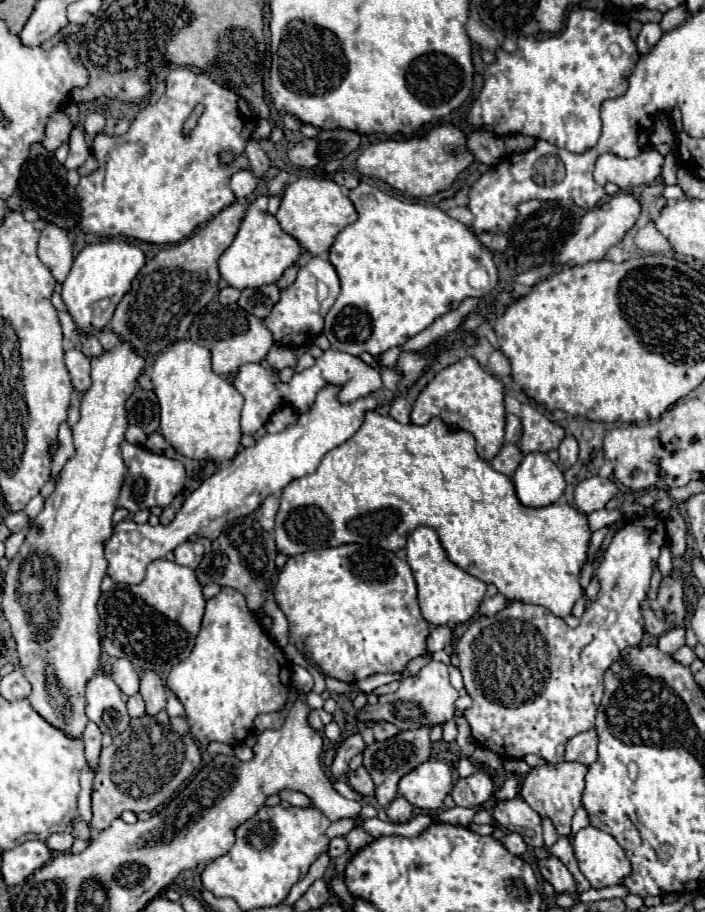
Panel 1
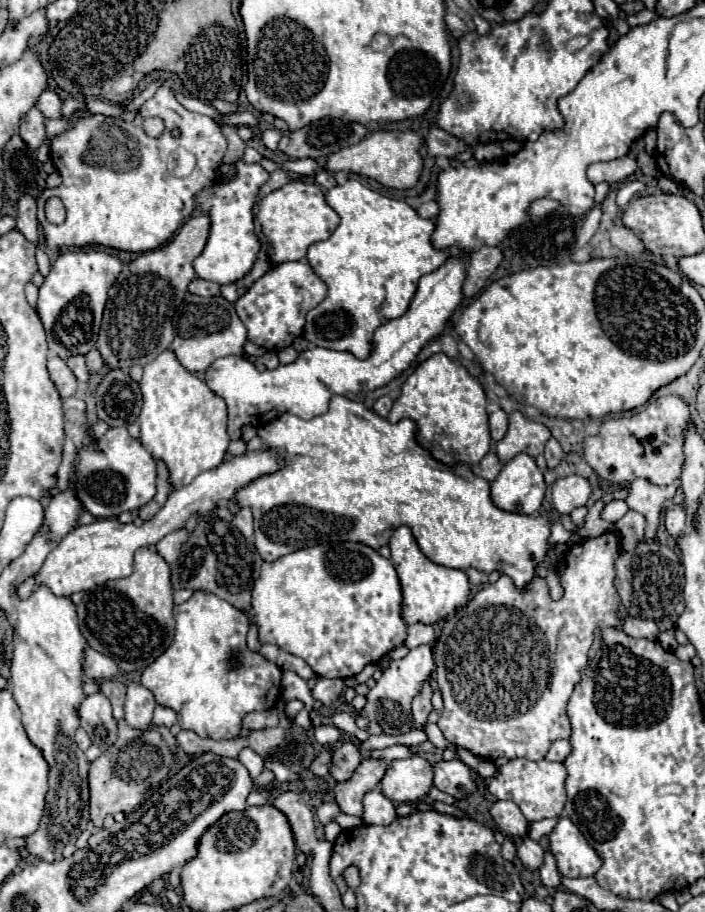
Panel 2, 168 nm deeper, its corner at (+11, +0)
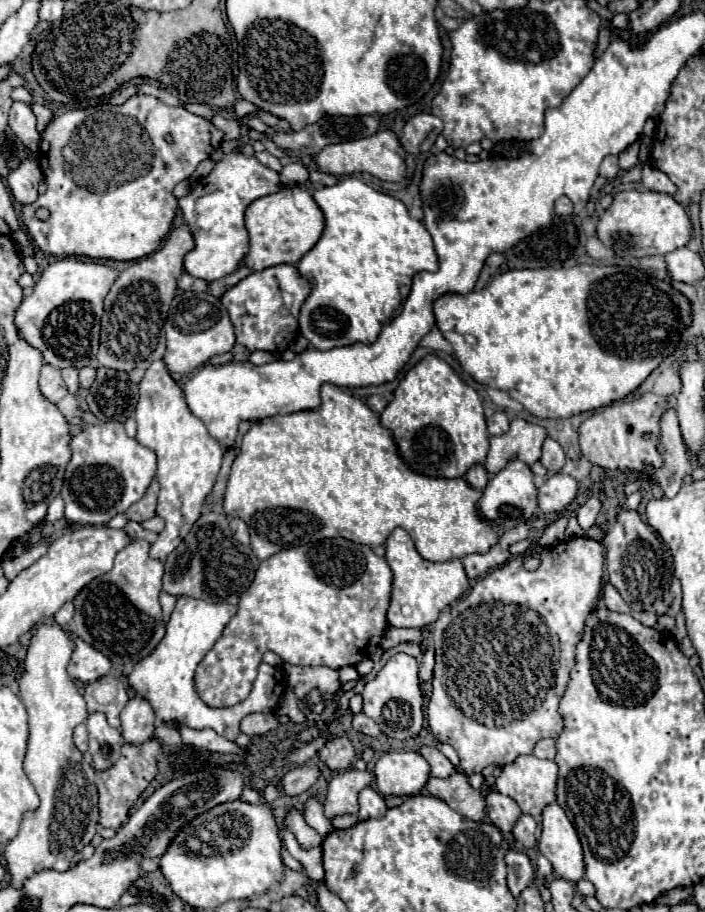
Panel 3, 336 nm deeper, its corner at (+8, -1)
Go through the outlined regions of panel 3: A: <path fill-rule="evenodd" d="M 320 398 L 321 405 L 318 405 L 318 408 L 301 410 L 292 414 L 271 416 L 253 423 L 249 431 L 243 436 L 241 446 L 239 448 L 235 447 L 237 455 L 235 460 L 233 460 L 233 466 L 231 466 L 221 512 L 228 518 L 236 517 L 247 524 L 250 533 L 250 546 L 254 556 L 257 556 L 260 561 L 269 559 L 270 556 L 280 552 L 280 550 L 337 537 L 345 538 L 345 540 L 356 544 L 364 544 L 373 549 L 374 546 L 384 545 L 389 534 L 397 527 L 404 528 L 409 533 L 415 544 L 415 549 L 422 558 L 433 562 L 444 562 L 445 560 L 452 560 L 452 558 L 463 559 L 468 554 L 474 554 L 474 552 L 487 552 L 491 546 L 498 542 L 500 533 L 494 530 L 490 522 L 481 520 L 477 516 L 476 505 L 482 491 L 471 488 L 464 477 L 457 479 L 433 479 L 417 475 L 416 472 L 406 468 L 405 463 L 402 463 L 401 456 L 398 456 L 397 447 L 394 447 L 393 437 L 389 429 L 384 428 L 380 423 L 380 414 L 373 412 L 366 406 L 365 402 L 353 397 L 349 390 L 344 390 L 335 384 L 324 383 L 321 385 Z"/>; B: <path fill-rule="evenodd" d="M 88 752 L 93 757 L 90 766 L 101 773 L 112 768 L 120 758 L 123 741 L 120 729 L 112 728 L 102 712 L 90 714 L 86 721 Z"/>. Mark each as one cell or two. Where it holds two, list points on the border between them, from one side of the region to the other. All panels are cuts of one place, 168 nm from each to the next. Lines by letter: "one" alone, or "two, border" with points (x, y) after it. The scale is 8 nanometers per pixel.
A: one
B: one

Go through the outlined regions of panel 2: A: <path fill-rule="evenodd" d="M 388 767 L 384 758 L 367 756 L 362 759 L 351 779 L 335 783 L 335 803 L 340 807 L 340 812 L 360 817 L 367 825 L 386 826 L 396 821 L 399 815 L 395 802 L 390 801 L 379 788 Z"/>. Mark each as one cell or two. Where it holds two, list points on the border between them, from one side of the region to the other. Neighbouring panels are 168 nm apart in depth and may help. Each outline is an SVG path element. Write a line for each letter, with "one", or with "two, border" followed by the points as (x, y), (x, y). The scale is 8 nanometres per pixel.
A: two, border (378, 788), (373, 788), (362, 799), (363, 812), (361, 818)

